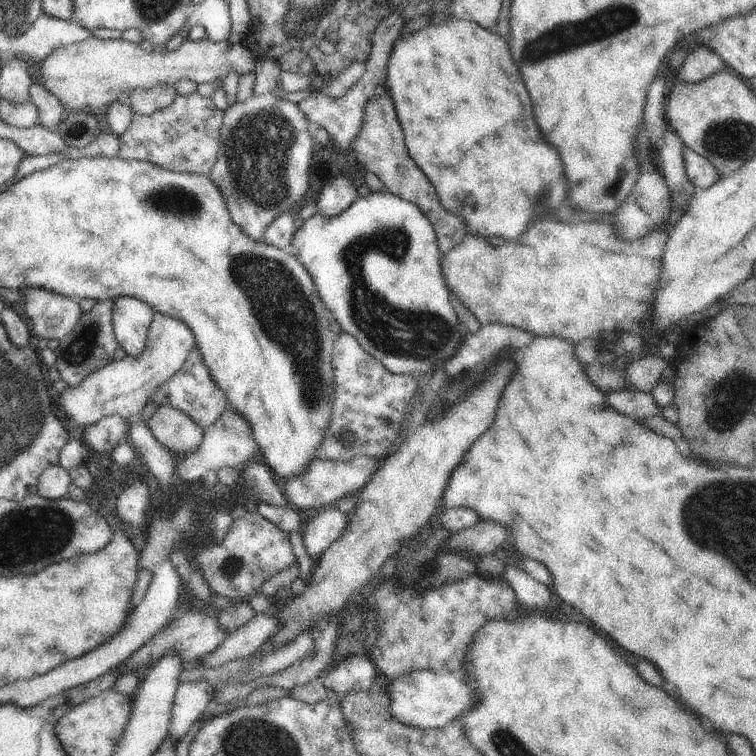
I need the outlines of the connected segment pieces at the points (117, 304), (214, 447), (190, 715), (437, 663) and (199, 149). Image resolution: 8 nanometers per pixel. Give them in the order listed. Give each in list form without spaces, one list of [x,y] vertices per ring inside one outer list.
[[[116,297],[113,300],[111,321],[113,331],[120,347],[127,355],[136,356],[141,353],[154,310],[134,298]]]
[[[226,410],[222,414],[222,420],[217,420],[204,432],[203,441],[199,447],[182,460],[178,460],[176,478],[184,483],[197,484],[209,470],[218,471],[224,466],[240,468],[248,461],[262,462],[258,446],[252,440],[250,426],[232,410]]]
[[[208,682],[179,684],[174,691],[168,735],[180,739],[189,731],[193,722],[204,712],[213,698],[213,686]]]
[[[472,576],[460,584],[442,586],[434,592],[426,592],[424,596],[418,596],[418,600],[412,596],[410,589],[399,589],[392,586],[392,579],[388,577],[388,584],[377,587],[375,593],[360,608],[378,608],[380,614],[380,636],[377,643],[369,650],[369,657],[375,664],[375,668],[385,680],[392,680],[403,674],[414,671],[432,671],[441,673],[453,673],[461,670],[464,655],[467,653],[468,642],[472,640],[472,634],[486,622],[496,617],[516,617],[522,615],[519,604],[514,604],[514,592],[506,582],[488,582],[478,576]]]
[[[198,91],[189,95],[177,94],[174,100],[163,109],[152,111],[148,115],[134,112],[128,128],[125,128],[125,131],[118,135],[117,157],[151,162],[160,168],[177,173],[209,174],[217,159],[224,115],[225,111],[218,109],[210,97],[204,97]]]

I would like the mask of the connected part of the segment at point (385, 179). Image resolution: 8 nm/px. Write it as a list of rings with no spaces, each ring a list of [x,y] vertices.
[[[386,91],[381,96],[372,95],[367,98],[363,108],[363,119],[359,133],[351,144],[355,158],[363,167],[372,171],[394,196],[414,203],[432,224],[436,233],[436,240],[441,254],[452,250],[459,245],[463,236],[467,233],[466,223],[463,218],[454,216],[440,202],[438,193],[426,173],[410,158],[408,154],[405,136],[396,116],[393,100]]]

